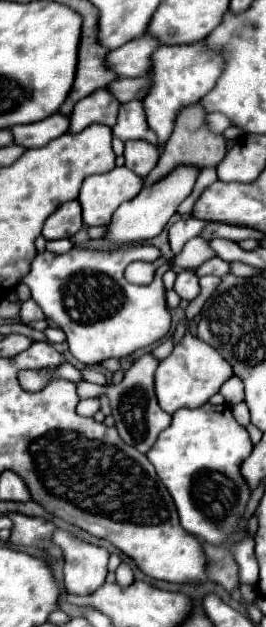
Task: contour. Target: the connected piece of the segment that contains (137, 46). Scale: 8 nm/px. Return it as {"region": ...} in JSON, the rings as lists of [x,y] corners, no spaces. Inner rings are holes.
{"region":[[[151,33],[141,35],[111,51],[107,55],[107,67],[113,69],[119,77],[143,77],[151,71],[151,55],[159,45],[159,39]]]}

